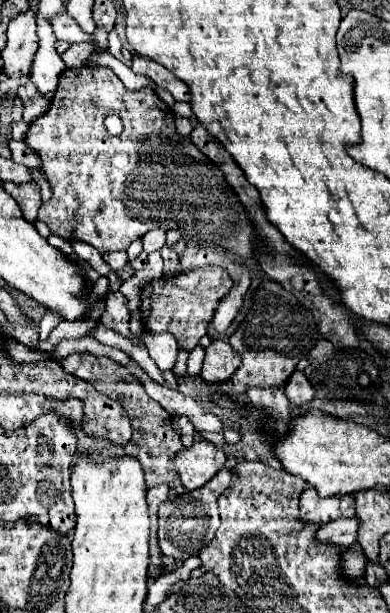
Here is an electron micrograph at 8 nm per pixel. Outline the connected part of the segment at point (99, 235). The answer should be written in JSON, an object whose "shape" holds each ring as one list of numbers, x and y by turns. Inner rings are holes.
{"shape":[[85,67,63,71,49,111,35,119,25,133,25,143,39,155,41,173,53,189,53,197,43,203,37,219,43,221,53,235,89,243,101,255,107,251,126,250,149,230,181,229,185,241,229,247,235,255,251,257,257,239,247,211,237,201,233,189,225,185,221,169,217,169,191,139,177,135,173,117,173,111,161,103,153,89,129,91,111,69],[107,115,121,117,121,135,111,137,107,133,103,125]]}

